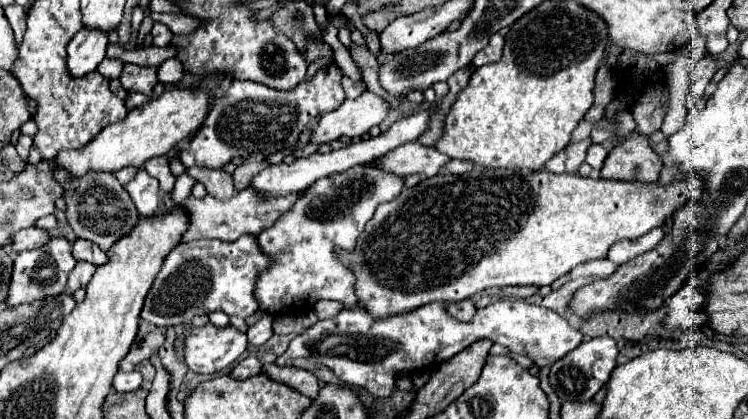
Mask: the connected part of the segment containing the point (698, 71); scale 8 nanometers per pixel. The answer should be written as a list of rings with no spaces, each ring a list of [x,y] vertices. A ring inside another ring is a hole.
[[[705,55],[701,61],[697,63],[695,69],[693,69],[690,78],[691,84],[689,90],[694,94],[697,91],[697,95],[702,97],[705,88],[709,85],[709,81],[711,81],[711,77],[713,77],[713,73],[715,73],[715,63],[709,59],[709,55]]]

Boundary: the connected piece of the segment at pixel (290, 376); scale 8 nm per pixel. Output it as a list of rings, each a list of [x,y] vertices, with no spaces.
[[[275,363],[271,365],[263,365],[263,375],[269,375],[269,379],[291,385],[295,391],[299,391],[301,395],[315,399],[319,395],[319,381],[313,377],[313,373],[297,369],[297,367],[279,367]]]

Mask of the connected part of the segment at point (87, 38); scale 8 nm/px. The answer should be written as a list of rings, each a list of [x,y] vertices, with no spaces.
[[[81,29],[71,43],[67,45],[67,71],[77,79],[95,71],[97,65],[105,59],[107,37],[101,31]]]

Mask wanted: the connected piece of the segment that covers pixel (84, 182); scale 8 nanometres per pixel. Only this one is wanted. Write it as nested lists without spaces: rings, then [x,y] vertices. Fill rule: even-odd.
[[[55,169],[54,178],[65,185],[65,201],[67,201],[67,219],[77,237],[95,243],[101,251],[109,251],[129,229],[135,227],[139,213],[129,199],[123,185],[115,179],[113,173],[87,173],[83,179],[69,179],[69,172]]]

